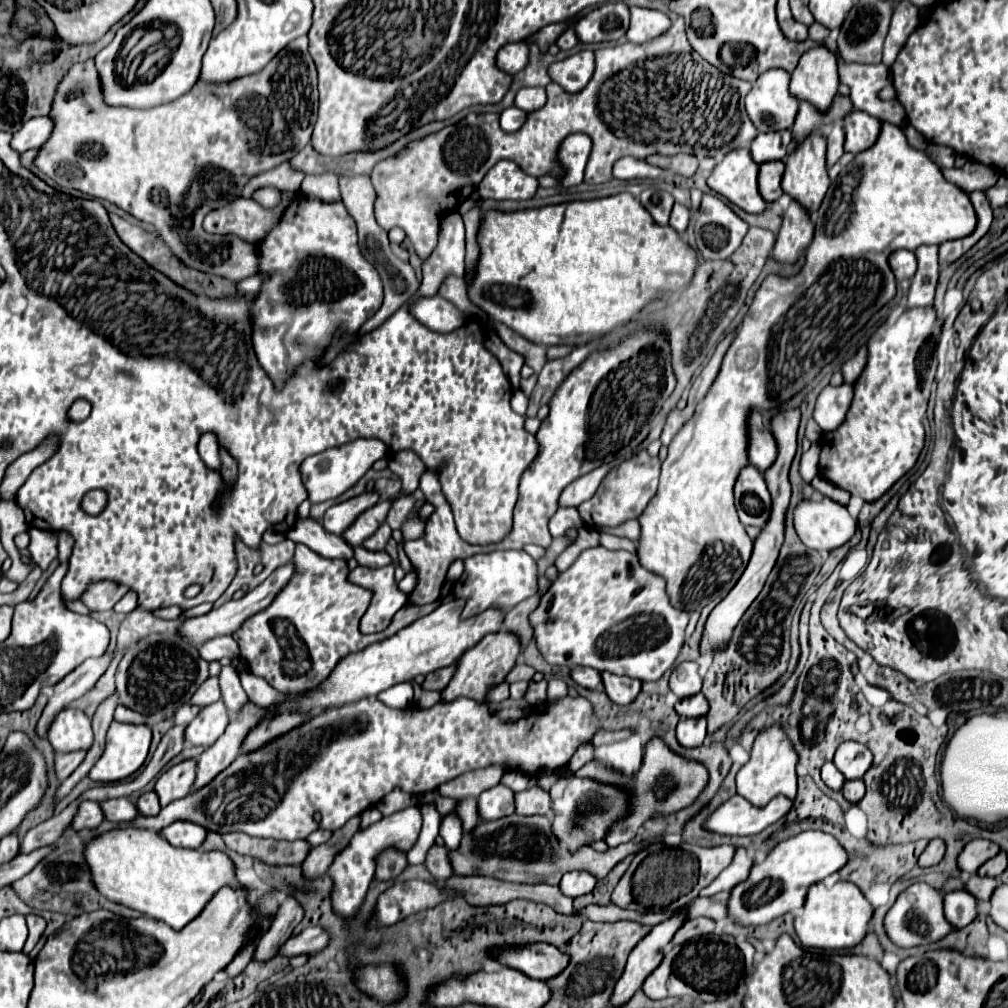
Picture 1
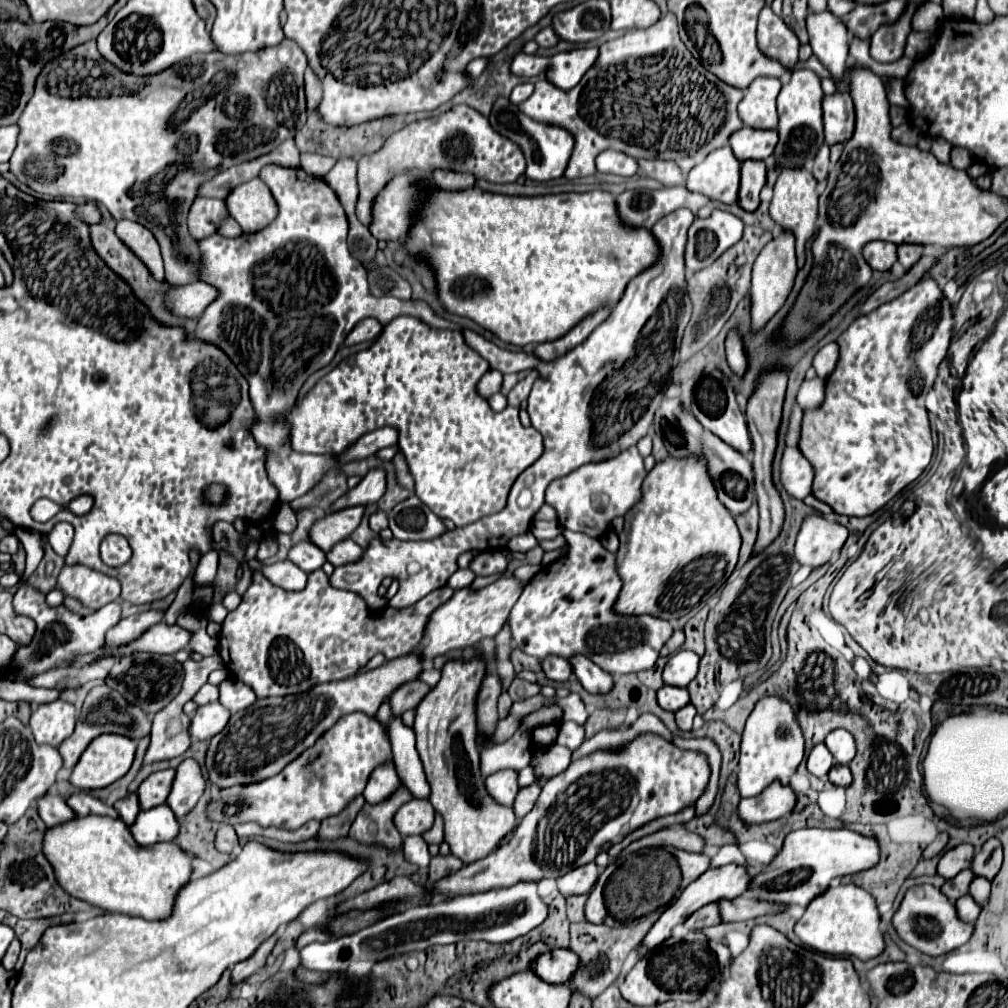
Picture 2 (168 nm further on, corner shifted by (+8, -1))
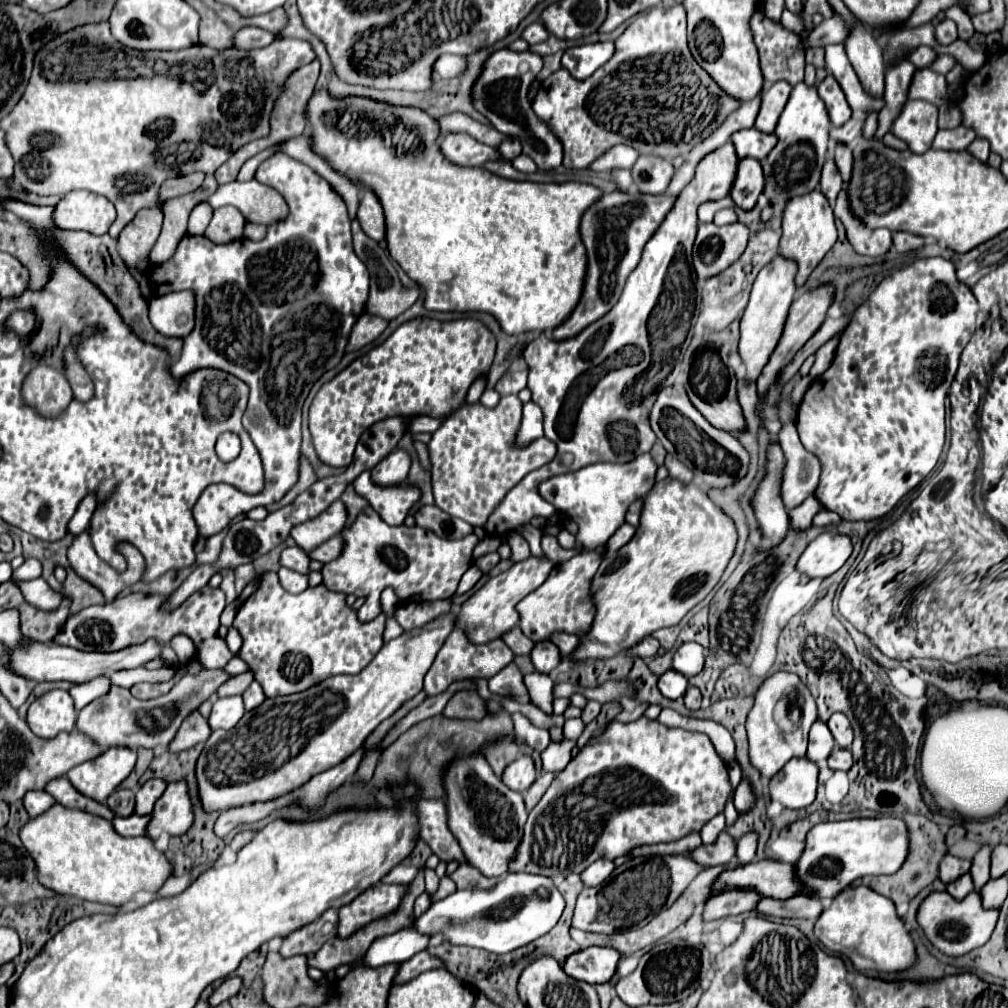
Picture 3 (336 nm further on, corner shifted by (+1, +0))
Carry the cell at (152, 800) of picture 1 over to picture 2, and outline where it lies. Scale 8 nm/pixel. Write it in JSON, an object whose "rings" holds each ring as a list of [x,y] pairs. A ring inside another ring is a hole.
{"rings":[[[128,793],[124,799],[118,799],[118,801],[114,803],[114,809],[118,811],[120,819],[122,819],[126,825],[134,823],[136,815],[140,813],[140,805],[138,805],[136,793]]]}

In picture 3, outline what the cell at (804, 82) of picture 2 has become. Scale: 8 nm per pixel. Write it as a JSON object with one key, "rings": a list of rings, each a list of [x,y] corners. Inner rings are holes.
{"rings":[[[805,82],[793,86],[789,102],[775,128],[779,142],[769,152],[769,156],[761,160],[763,174],[765,174],[763,194],[775,208],[783,208],[789,198],[797,194],[807,194],[809,190],[817,188],[821,168],[825,162],[827,144],[829,144],[829,128],[831,128],[831,122],[829,122],[825,104],[817,94],[817,86],[807,86]]]}

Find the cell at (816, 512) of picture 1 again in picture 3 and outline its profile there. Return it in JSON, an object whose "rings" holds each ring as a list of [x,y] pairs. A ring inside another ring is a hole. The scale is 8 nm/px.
{"rings":[[[819,534],[797,562],[797,570],[805,572],[809,578],[827,578],[837,572],[851,556],[851,538],[845,534]]]}

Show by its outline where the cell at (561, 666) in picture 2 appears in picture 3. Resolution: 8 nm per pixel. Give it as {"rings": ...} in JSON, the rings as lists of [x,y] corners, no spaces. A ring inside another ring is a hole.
{"rings":[[[539,642],[539,644],[535,644],[535,648],[531,652],[531,660],[533,660],[533,666],[537,672],[551,674],[559,666],[561,654],[553,642]]]}

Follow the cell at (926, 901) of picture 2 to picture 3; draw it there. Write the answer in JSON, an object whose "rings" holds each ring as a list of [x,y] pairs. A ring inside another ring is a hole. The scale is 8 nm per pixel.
{"rings":[[[931,892],[917,910],[917,924],[939,952],[947,956],[963,956],[989,940],[997,916],[999,910],[985,910],[981,906],[981,896],[977,892],[971,892],[965,900],[955,900],[947,892]]]}

